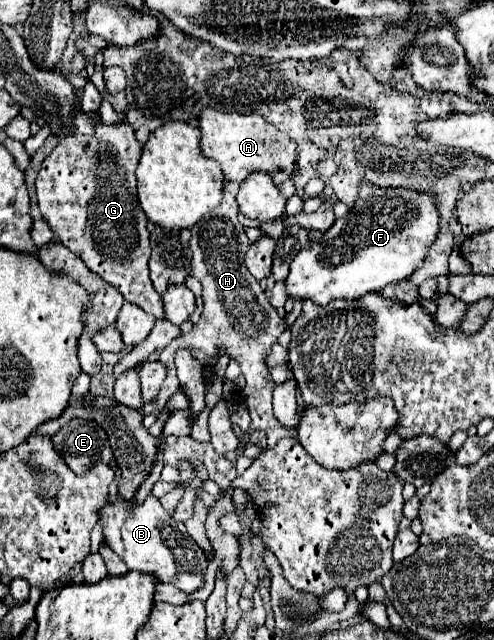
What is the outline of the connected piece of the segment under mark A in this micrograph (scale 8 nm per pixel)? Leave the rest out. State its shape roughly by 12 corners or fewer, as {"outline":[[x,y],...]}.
{"outline":[[200,113],[200,147],[242,183],[280,185],[298,145],[260,115]]}

